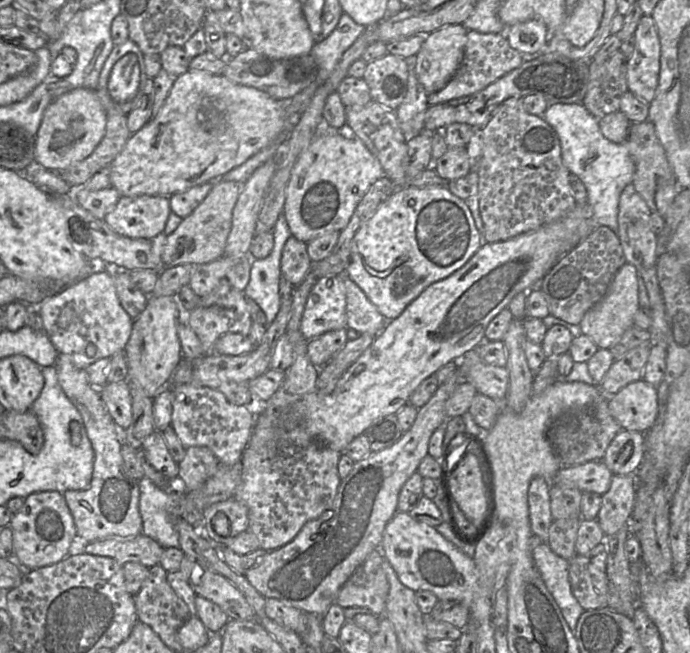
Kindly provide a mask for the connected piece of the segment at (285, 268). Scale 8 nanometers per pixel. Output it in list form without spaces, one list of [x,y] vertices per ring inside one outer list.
[[[291,236],[282,251],[281,275],[295,287],[303,281],[311,265],[307,243]]]

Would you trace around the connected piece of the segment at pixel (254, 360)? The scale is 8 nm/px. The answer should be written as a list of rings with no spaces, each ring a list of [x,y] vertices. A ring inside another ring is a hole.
[[[292,299],[281,302],[281,308],[268,327],[263,337],[262,343],[253,351],[244,355],[205,355],[194,359],[182,357],[174,369],[169,385],[178,386],[190,384],[194,386],[204,386],[217,390],[225,395],[229,402],[234,405],[248,406],[256,401],[250,392],[250,382],[263,375],[270,369],[270,361],[280,338],[286,334],[288,321],[291,314]]]

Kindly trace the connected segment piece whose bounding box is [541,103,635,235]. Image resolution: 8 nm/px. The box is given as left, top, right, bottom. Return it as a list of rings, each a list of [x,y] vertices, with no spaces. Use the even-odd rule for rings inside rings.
[[[581,103],[551,104],[541,116],[558,135],[564,166],[583,182],[587,191],[587,204],[593,210],[595,221],[599,226],[607,226],[618,235],[619,197],[625,186],[632,183],[635,172],[635,164],[629,153],[626,140],[621,143],[614,143],[605,138],[599,128],[599,118],[593,116]]]

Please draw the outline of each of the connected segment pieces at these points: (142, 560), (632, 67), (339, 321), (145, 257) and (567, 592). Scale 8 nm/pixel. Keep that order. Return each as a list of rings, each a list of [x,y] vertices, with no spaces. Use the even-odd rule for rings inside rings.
[[[143,533],[134,537],[106,538],[82,545],[83,552],[105,556],[120,564],[137,562],[147,568],[160,563],[164,548]]]
[[[642,16],[633,34],[634,50],[627,60],[627,87],[650,104],[660,71],[660,40],[652,16]]]
[[[342,275],[319,279],[307,298],[301,333],[308,341],[326,332],[347,327],[346,294]]]
[[[74,205],[66,210],[67,222],[72,217],[77,217],[84,223],[91,237],[92,251],[91,258],[88,258],[89,260],[102,261],[108,265],[108,269],[111,268],[113,272],[118,270],[131,271],[132,269],[149,269],[154,270],[156,273],[160,273],[166,268],[162,260],[162,254],[167,236],[163,233],[152,239],[129,238],[122,236],[113,231],[104,220],[96,218],[80,205]]]
[[[548,543],[534,546],[532,557],[547,589],[574,635],[578,619],[585,610],[572,593],[568,560],[555,554]]]

